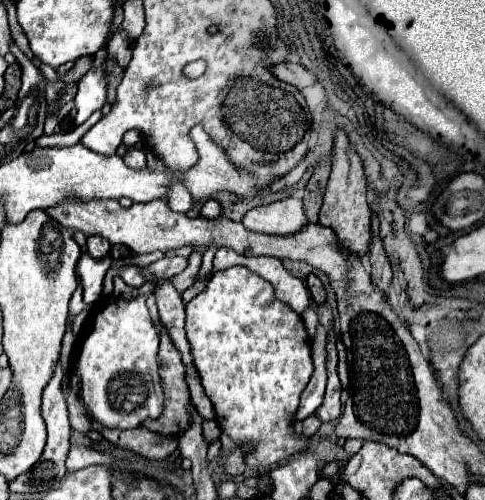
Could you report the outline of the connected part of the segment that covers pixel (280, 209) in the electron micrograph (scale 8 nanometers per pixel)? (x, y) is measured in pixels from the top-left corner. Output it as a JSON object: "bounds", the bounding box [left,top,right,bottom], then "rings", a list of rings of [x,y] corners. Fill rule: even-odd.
{"bounds":[242,197,306,235],"rings":[[[288,197],[282,201],[274,201],[270,205],[254,207],[244,217],[242,223],[246,229],[256,233],[268,233],[268,235],[288,235],[306,225],[302,199]]]}

